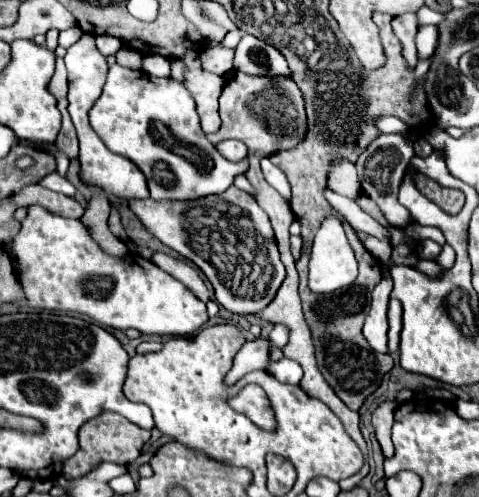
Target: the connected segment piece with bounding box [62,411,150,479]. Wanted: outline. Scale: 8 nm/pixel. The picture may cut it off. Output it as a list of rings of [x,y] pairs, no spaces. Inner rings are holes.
[[[102,411],[98,417],[88,419],[78,429],[80,447],[72,457],[68,457],[64,461],[64,471],[62,473],[68,479],[76,479],[76,477],[82,477],[84,473],[88,473],[90,469],[94,469],[102,461],[112,461],[116,465],[128,465],[140,455],[140,449],[142,449],[144,441],[148,441],[148,439],[150,439],[150,431],[144,431],[144,429],[136,427],[126,417],[122,417],[114,411]]]

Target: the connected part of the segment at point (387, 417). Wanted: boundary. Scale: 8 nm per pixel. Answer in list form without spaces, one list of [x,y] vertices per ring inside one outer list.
[[[384,401],[372,411],[372,425],[374,425],[375,436],[386,459],[394,455],[394,445],[390,441],[390,427],[392,427],[396,407],[398,407],[396,401]]]

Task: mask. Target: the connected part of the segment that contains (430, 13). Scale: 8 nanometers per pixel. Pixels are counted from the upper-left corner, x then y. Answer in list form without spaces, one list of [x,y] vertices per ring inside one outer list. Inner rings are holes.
[[[422,6],[417,12],[419,26],[438,25],[444,20],[444,14],[431,10],[427,6]]]

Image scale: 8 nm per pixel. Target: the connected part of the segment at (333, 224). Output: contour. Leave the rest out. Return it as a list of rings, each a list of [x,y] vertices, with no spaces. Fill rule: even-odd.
[[[332,215],[328,217],[322,227],[316,233],[312,255],[310,255],[310,289],[314,293],[327,294],[336,290],[351,287],[358,277],[358,263],[354,257],[354,251],[346,239],[342,219]]]

